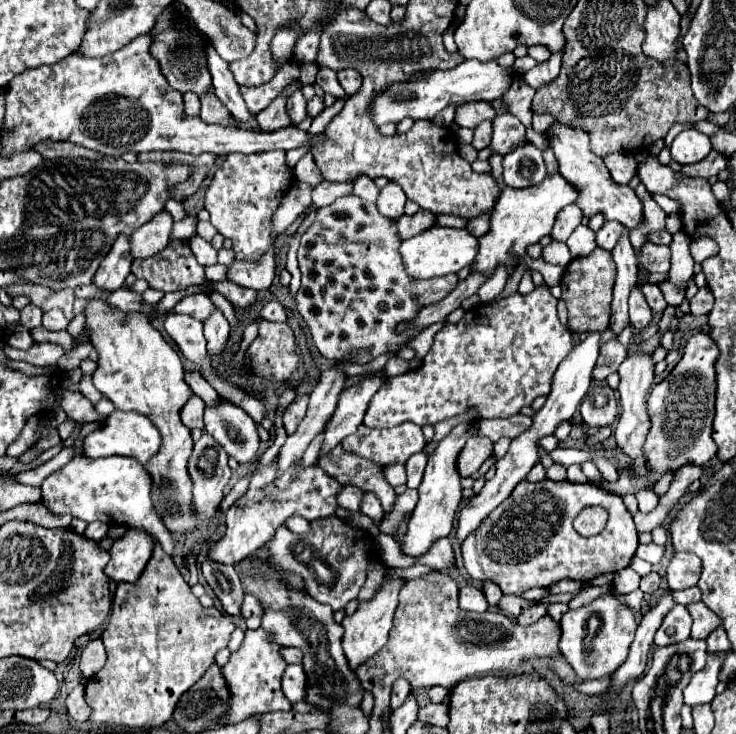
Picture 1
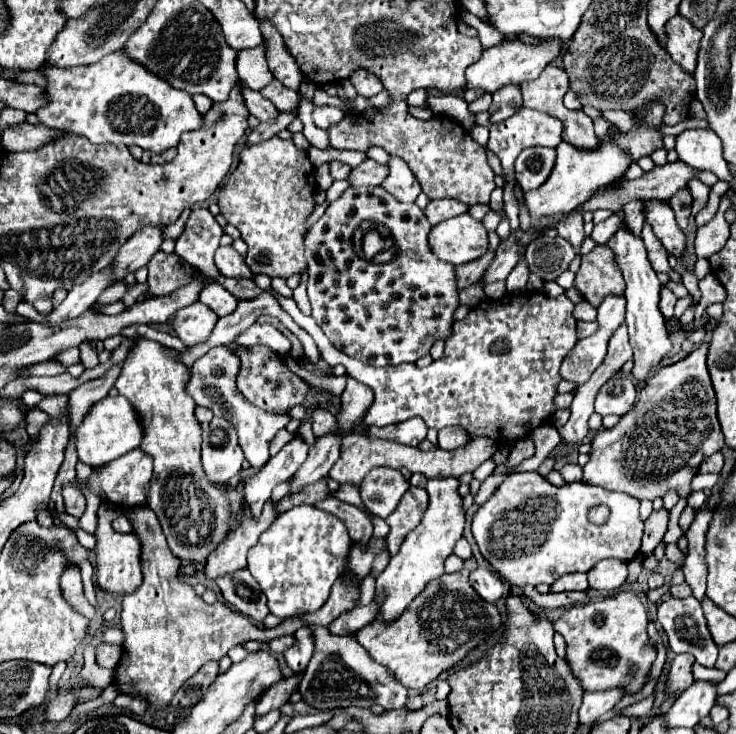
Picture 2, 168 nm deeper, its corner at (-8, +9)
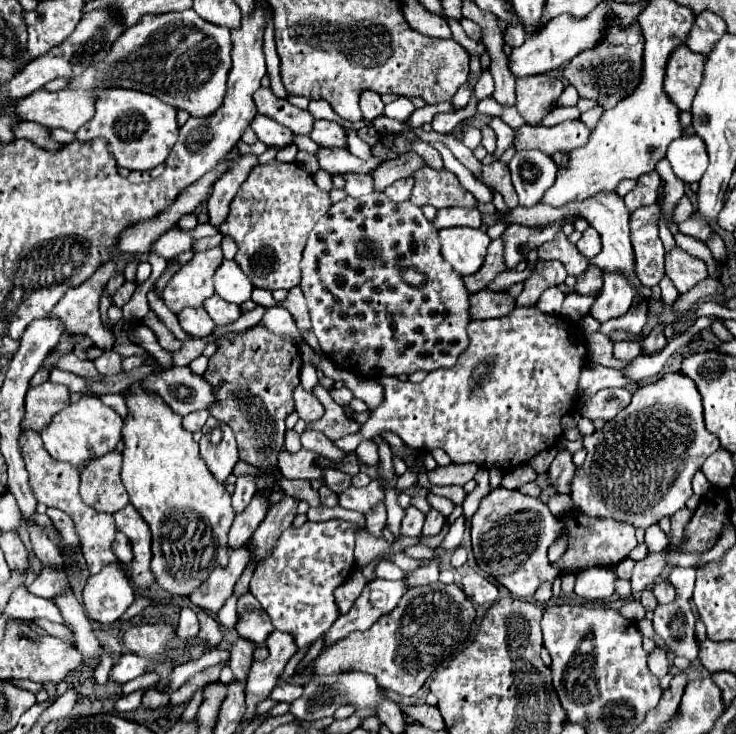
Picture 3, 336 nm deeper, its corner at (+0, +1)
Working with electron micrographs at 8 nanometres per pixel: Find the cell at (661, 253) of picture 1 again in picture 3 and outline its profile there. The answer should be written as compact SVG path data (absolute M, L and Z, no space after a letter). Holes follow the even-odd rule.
M666 275L660 281L659 287L661 289L662 300L666 304L674 303L679 296L679 293L675 286L672 284L672 281Z

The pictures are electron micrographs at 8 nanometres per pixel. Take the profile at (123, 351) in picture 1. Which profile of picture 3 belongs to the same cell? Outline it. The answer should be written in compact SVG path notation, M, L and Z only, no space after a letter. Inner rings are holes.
M132 384L130 386L130 392L126 396L126 404L128 404L128 418L124 420L124 428L122 428L122 438L124 438L124 466L122 466L122 484L124 488L128 490L130 494L130 502L134 504L134 508L140 512L140 516L146 520L146 524L150 526L150 532L152 532L152 564L150 564L150 570L156 578L156 582L166 590L170 592L172 596L182 596L182 598L188 598L210 574L216 566L222 566L224 560L226 560L226 536L230 532L230 526L234 522L234 510L232 510L232 504L230 504L230 494L228 490L224 488L224 484L220 484L218 480L214 480L212 472L206 468L204 460L200 458L198 454L198 444L192 440L192 432L186 432L182 428L182 416L178 416L176 412L170 412L170 408L166 408L166 404L162 404L162 400L158 400L158 396L150 396L146 392L140 390L138 384Z

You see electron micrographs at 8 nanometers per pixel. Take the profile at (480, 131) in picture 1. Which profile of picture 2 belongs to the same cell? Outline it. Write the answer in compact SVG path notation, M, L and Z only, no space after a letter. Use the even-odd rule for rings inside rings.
M520 86L514 88L500 88L498 92L492 94L494 100L492 100L492 106L488 110L490 114L490 122L492 124L498 124L502 120L506 120L508 116L512 116L520 106L522 106L522 94L520 94Z

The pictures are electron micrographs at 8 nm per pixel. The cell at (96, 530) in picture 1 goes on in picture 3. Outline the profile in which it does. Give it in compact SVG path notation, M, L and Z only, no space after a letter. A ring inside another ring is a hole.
M118 532L116 540L114 540L114 554L116 554L124 564L130 564L132 558L134 558L132 544L130 544L130 540L128 540L122 532Z

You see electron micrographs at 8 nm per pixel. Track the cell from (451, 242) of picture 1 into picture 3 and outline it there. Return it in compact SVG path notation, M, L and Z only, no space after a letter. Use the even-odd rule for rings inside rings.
M444 228L440 230L442 256L460 274L472 276L480 270L490 236L480 228Z

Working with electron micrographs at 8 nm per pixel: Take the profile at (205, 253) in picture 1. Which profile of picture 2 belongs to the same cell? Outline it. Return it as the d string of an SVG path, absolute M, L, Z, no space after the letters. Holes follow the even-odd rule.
M218 246L214 262L220 274L226 278L252 278L250 268L246 268L244 256L240 256L232 246Z

